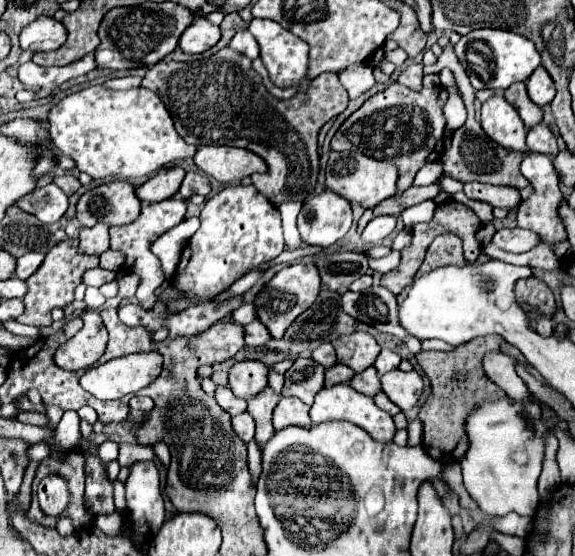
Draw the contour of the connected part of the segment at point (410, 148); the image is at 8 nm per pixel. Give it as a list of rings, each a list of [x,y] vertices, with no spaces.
[[[400,83],[390,85],[386,91],[370,97],[358,111],[354,111],[336,131],[332,137],[332,151],[350,151],[350,153],[362,153],[372,159],[380,161],[390,161],[398,167],[398,193],[408,189],[414,183],[416,171],[426,163],[426,161],[436,161],[442,155],[442,133],[444,133],[444,113],[442,107],[446,105],[448,91],[444,87],[434,87],[434,89],[422,89],[422,91],[412,91]]]

